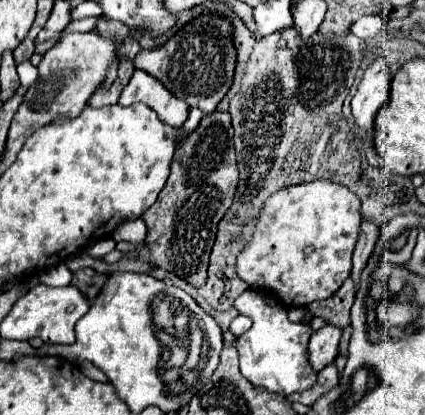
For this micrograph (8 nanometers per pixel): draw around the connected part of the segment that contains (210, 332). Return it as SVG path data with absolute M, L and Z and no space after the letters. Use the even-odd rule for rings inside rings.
M192 297L191 306L183 306L183 308L187 307L190 313L197 319L198 325L201 326L203 335L209 344L208 364L206 364L206 368L204 368L204 376L206 376L204 382L208 382L208 376L210 376L210 372L216 370L216 366L218 366L218 362L220 362L220 352L222 352L222 348L224 348L222 328L220 328L220 324L218 324L216 320L211 320L213 318L207 314Z

